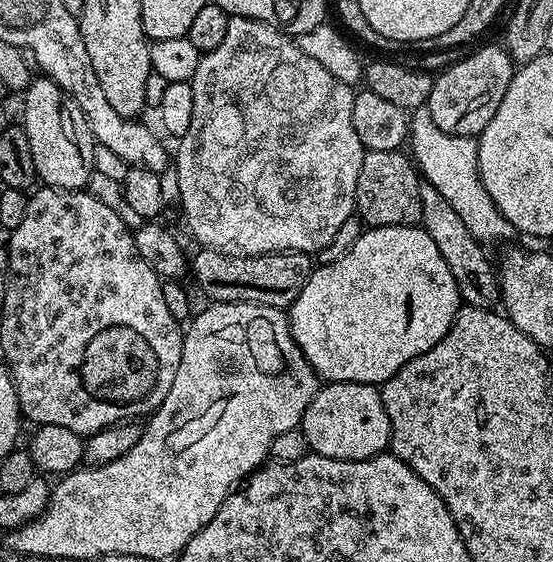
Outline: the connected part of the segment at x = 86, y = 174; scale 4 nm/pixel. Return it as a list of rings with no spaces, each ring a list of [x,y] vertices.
[[[46,77],[32,78],[27,90],[22,92],[21,99],[21,125],[29,137],[29,150],[33,152],[38,182],[62,191],[84,190],[95,175],[93,149],[96,141],[77,101],[73,101],[73,97],[69,97],[61,85]]]

